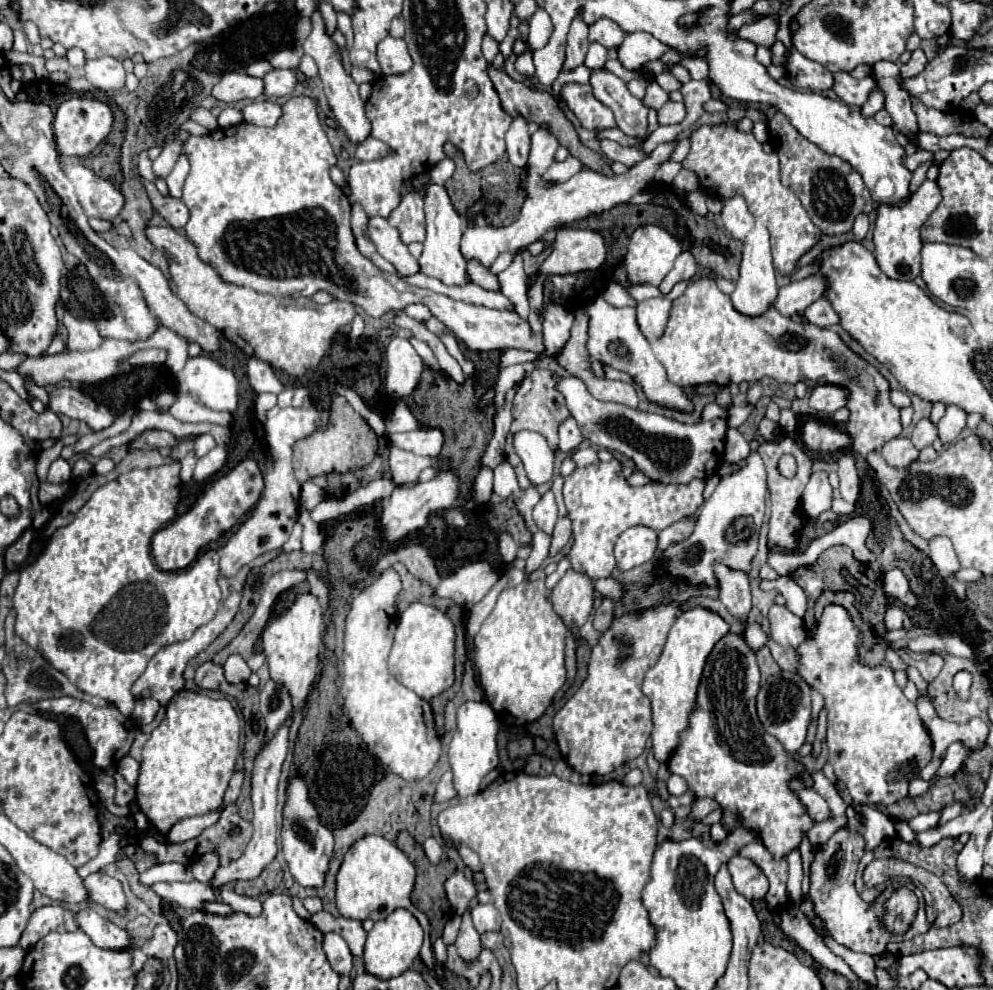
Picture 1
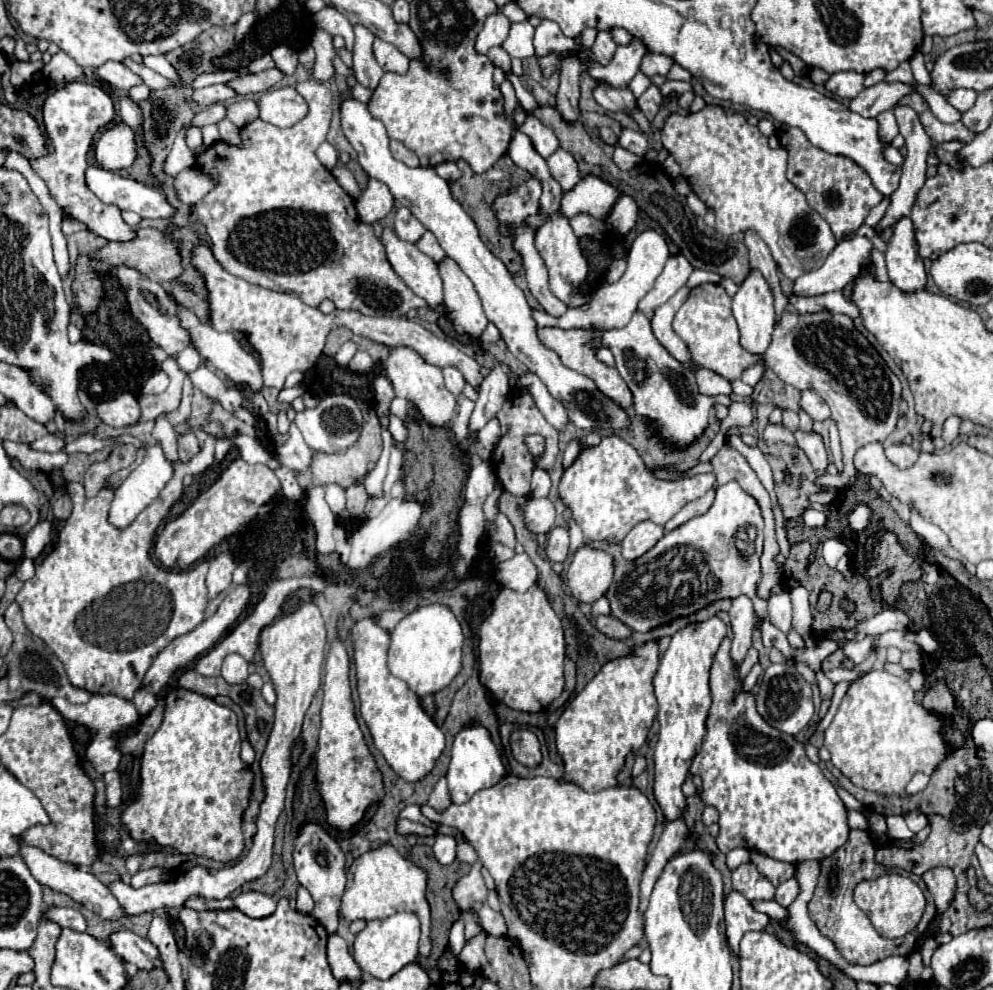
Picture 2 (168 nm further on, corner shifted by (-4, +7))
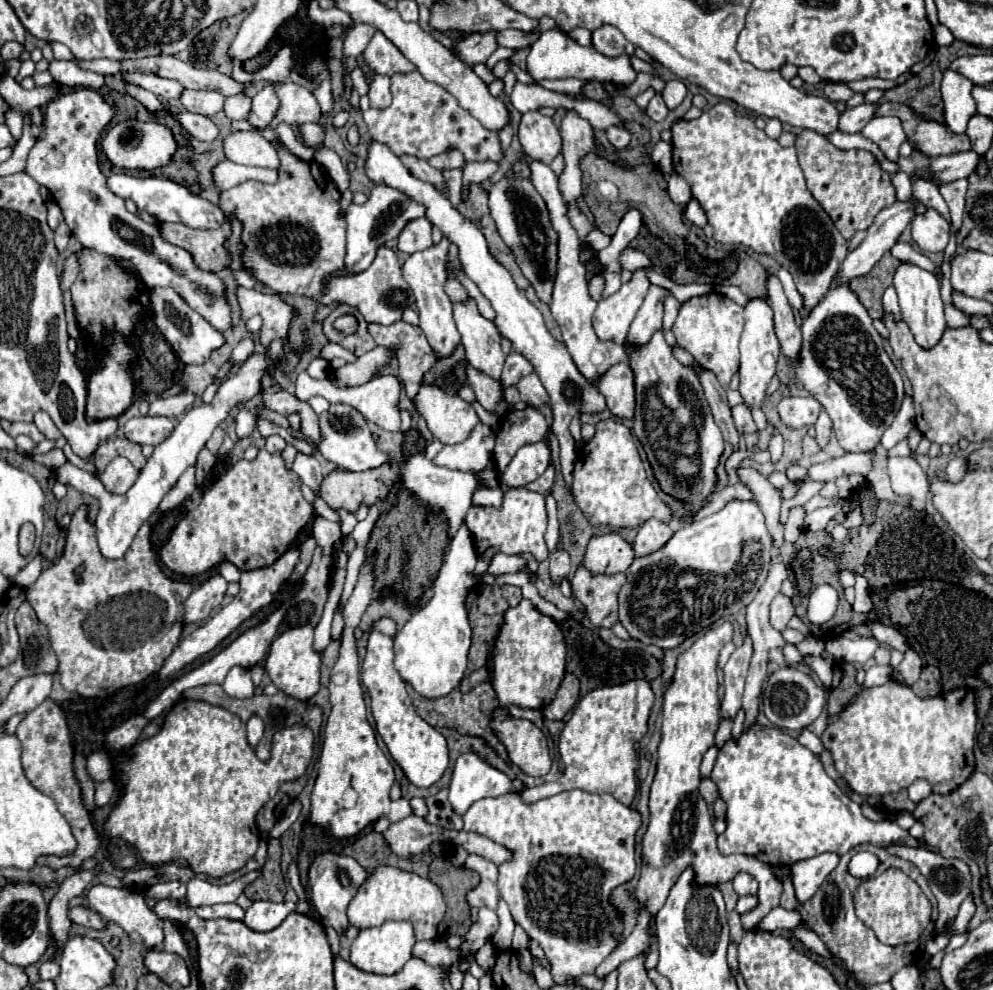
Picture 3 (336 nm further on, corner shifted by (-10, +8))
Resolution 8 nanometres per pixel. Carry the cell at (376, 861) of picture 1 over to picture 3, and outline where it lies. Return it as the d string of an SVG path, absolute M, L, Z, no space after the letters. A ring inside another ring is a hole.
M380 866L378 870L374 870L366 880L366 884L360 886L360 892L348 906L348 920L358 930L374 928L388 920L396 922L408 920L414 926L416 940L436 938L436 930L438 924L444 920L444 914L446 914L446 902L442 898L440 888L434 882L392 866Z

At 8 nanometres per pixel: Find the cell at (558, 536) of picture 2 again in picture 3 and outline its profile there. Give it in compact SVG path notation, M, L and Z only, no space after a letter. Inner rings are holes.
M556 550L548 556L550 560L550 576L554 584L560 584L570 574L570 556L564 550Z

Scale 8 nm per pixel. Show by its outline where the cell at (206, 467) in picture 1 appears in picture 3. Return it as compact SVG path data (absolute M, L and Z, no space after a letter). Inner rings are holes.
M240 406L238 408L238 416L236 416L236 434L238 434L238 438L240 440L248 438L252 434L254 426L256 426L256 420L250 414L250 410L246 406Z

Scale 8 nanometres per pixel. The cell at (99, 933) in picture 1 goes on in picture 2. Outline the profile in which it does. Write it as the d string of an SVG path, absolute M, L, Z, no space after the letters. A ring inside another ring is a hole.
M114 931L110 933L110 943L124 961L134 963L138 969L154 969L160 963L158 949L154 949L146 937L140 937L134 931Z

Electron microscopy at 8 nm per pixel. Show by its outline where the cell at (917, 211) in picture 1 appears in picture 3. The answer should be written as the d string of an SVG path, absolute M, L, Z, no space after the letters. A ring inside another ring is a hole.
M902 262L894 274L894 288L898 292L902 320L908 324L910 332L914 334L916 344L922 346L924 350L936 346L946 330L944 308L942 308L942 298L940 298L940 282L936 280L936 276L910 262Z

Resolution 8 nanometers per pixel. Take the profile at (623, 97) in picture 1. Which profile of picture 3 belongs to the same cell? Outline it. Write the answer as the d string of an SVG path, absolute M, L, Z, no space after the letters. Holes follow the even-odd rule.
M600 26L598 30L592 32L592 42L594 48L604 54L604 56L622 56L622 54L633 55L636 46L628 42L622 32L614 26Z

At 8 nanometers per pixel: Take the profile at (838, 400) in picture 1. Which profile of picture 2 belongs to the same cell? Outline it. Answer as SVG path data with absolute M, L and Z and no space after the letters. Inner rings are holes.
M808 389L808 391L802 393L800 407L802 407L814 421L824 421L824 419L830 417L830 407L826 405L826 401L822 401L822 397L820 397L814 389Z

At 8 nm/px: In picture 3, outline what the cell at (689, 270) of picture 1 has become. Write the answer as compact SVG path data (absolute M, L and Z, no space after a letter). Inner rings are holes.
M650 286L650 292L648 292L644 304L640 306L636 318L630 324L628 336L624 340L626 348L628 346L644 346L644 344L648 344L652 334L662 328L662 314L664 314L662 302L664 302L664 298L668 294L670 292L664 290L664 288Z

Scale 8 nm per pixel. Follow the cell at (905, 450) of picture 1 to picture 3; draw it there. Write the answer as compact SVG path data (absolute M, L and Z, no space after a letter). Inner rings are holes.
M910 456L906 458L890 458L888 474L892 480L892 488L900 496L910 496L912 508L926 508L928 480L918 462Z

